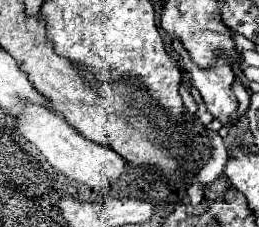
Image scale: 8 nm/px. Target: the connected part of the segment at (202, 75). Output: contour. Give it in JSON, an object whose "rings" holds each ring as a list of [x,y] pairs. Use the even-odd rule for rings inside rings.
{"rings":[[[175,41],[173,49],[181,57],[179,65],[181,65],[185,77],[201,93],[201,97],[207,105],[207,111],[215,119],[219,119],[223,125],[227,125],[227,123],[235,125],[237,121],[229,117],[237,109],[237,97],[231,93],[231,83],[233,83],[235,75],[231,71],[229,63],[225,61],[225,57],[217,57],[211,67],[199,67],[197,63],[193,63],[189,59],[189,53],[185,51],[181,41]]]}

